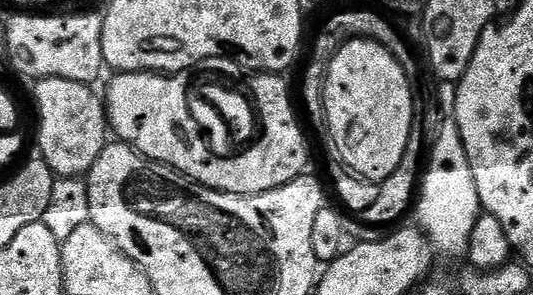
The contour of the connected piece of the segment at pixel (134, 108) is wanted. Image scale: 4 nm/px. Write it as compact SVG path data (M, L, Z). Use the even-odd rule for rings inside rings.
M121 72L111 77L105 99L106 118L110 131L122 143L134 148L140 156L155 160L166 168L179 172L196 184L204 184L218 192L256 196L280 188L298 176L304 175L307 164L307 140L299 129L295 108L291 105L291 92L284 77L279 74L255 74L255 92L263 104L267 120L266 140L253 152L248 152L244 163L211 160L203 140L191 128L187 104L183 104L183 80L178 74L153 72Z

